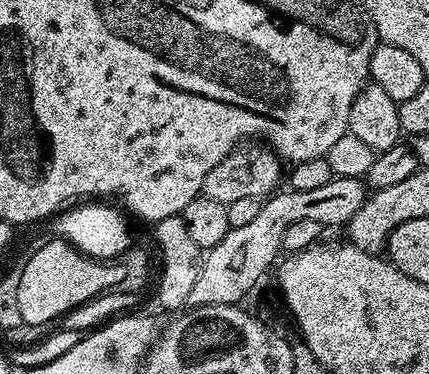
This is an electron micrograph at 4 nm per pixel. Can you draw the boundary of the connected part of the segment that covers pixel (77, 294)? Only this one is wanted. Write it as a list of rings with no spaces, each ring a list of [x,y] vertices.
[[[58,239],[49,249],[40,249],[37,257],[29,260],[29,269],[25,269],[21,280],[21,313],[25,313],[22,319],[29,317],[27,324],[49,325],[76,305],[99,296],[104,289],[112,290],[124,278],[121,265],[88,257],[66,240]]]

